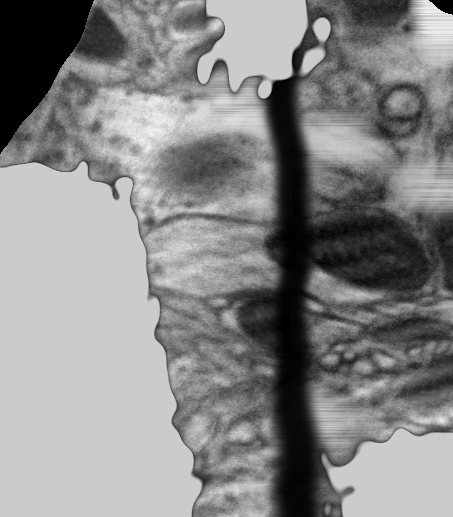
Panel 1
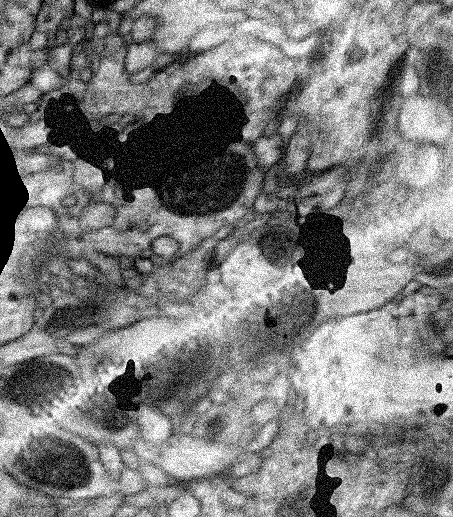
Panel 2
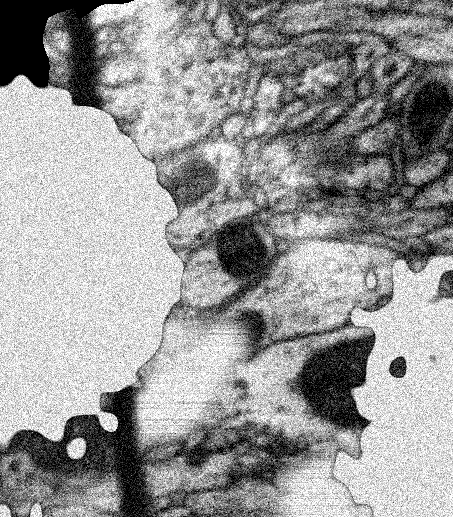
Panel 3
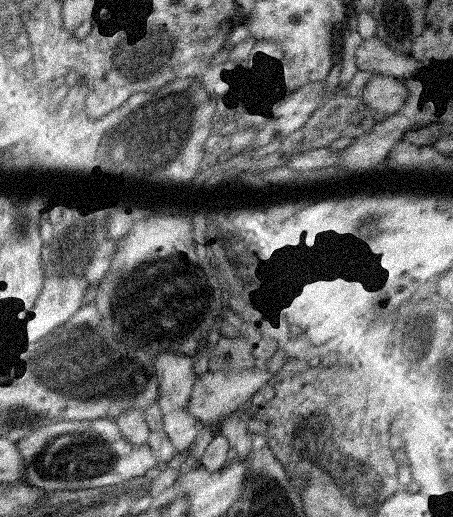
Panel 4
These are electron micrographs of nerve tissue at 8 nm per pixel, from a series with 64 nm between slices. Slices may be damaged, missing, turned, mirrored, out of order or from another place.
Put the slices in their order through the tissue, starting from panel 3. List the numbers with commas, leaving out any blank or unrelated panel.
3, 1, 4, 2

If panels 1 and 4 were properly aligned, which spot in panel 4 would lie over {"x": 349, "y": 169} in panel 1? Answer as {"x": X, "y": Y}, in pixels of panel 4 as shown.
{"x": 223, "y": 376}

